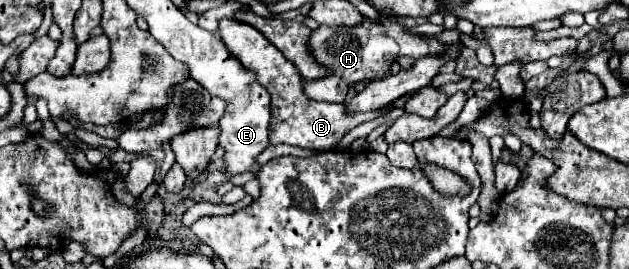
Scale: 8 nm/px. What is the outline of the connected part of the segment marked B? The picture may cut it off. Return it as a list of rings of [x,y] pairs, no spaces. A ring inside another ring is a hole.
[[[221,18],[219,20],[219,34],[227,50],[233,58],[241,62],[245,70],[251,70],[257,74],[259,84],[271,94],[271,122],[269,122],[269,144],[291,144],[301,148],[313,148],[313,150],[333,150],[335,144],[357,124],[375,120],[383,116],[389,108],[405,108],[411,94],[405,94],[403,98],[397,98],[393,104],[387,104],[375,112],[367,114],[345,114],[343,104],[331,104],[331,102],[317,102],[309,100],[303,94],[301,74],[271,46],[271,42],[253,26],[237,20],[237,18]]]

